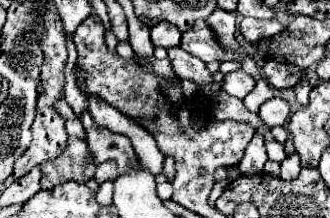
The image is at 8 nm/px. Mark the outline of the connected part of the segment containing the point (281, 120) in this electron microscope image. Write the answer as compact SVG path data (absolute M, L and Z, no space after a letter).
M273 97L267 103L261 105L259 117L265 121L265 125L269 127L277 127L277 125L285 125L291 117L291 107L285 99L281 97Z

